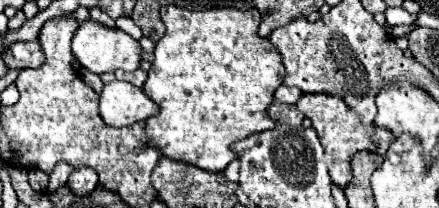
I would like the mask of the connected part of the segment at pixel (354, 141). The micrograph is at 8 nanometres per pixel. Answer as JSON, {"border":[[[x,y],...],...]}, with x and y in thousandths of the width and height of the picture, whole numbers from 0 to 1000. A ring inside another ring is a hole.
{"border":[[[688,452],[688,471],[674,490],[674,519],[706,567],[711,615],[720,625],[729,692],[738,702],[743,731],[743,779],[752,788],[752,856],[770,904],[788,904],[802,837],[797,837],[797,760],[820,731],[820,721],[856,721],[861,740],[879,740],[884,702],[893,692],[897,654],[893,635],[884,635],[879,615],[856,615],[856,606],[825,606],[815,558],[793,529],[793,510],[774,481],[765,481],[765,462],[747,462],[747,452]]]}

